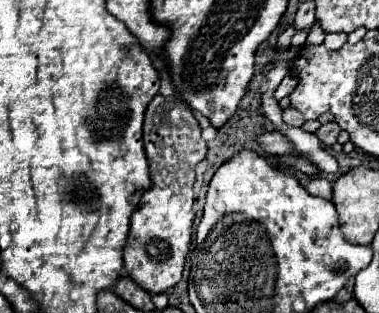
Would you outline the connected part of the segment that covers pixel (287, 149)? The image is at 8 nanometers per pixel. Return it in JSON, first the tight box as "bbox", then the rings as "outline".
{"bbox":[258,132,294,156],"outline":[[[264,132],[262,136],[258,136],[258,142],[262,144],[262,148],[268,154],[274,154],[274,156],[294,156],[294,146],[280,132]]]}

